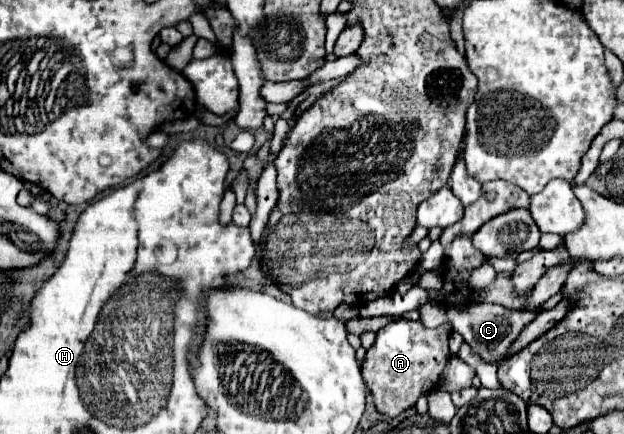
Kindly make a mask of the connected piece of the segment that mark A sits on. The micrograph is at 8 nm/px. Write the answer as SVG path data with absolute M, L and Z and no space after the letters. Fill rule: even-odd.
M402 318L392 320L390 324L386 324L376 334L374 346L366 352L366 360L362 364L362 376L364 376L368 392L374 398L374 406L380 414L384 414L388 418L394 418L394 416L402 414L404 410L412 408L424 392L430 392L438 386L440 374L442 374L446 362L450 360L450 352L448 352L448 336L450 334L452 334L452 326L440 326L440 328L430 330L420 320L412 322L412 320L402 320Z

